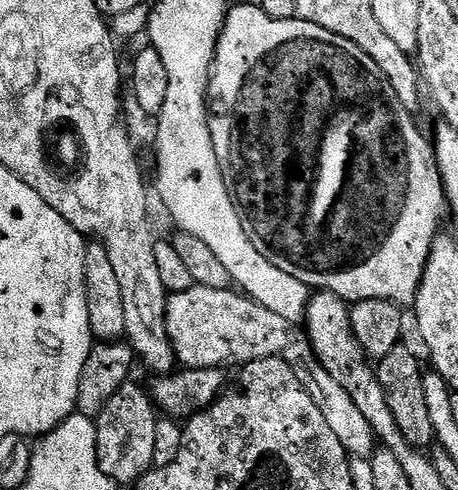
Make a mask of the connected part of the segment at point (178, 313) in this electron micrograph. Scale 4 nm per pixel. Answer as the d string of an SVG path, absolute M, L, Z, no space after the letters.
M202 284L187 288L182 292L172 293L167 302L165 321L173 352L185 368L218 368L226 366L225 364L244 366L253 360L262 360L272 356L287 362L291 366L291 370L295 370L295 378L299 378L303 390L307 390L307 394L311 394L311 402L315 402L315 406L319 406L319 411L323 413L323 419L327 421L327 426L331 426L335 438L339 438L339 442L343 442L346 452L352 457L368 458L373 455L375 437L371 430L371 422L367 422L367 418L363 418L359 406L355 406L355 401L347 395L347 390L343 390L343 386L339 386L339 382L335 382L335 378L331 378L331 374L327 374L327 370L323 370L315 350L309 345L309 337L294 321L279 318L279 314L275 314L275 310L267 310L267 306L257 303L256 300L250 300L240 291L229 288L211 290Z

